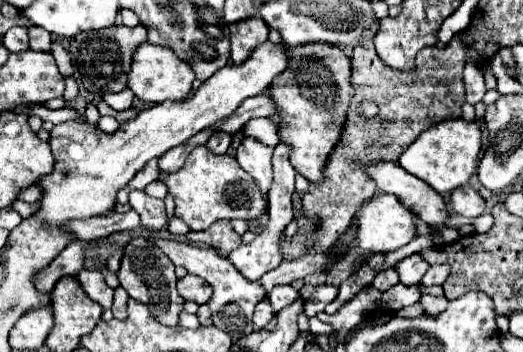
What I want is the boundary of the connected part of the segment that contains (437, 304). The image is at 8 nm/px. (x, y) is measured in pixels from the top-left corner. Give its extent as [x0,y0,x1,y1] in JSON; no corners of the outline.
[421,294,447,316]

